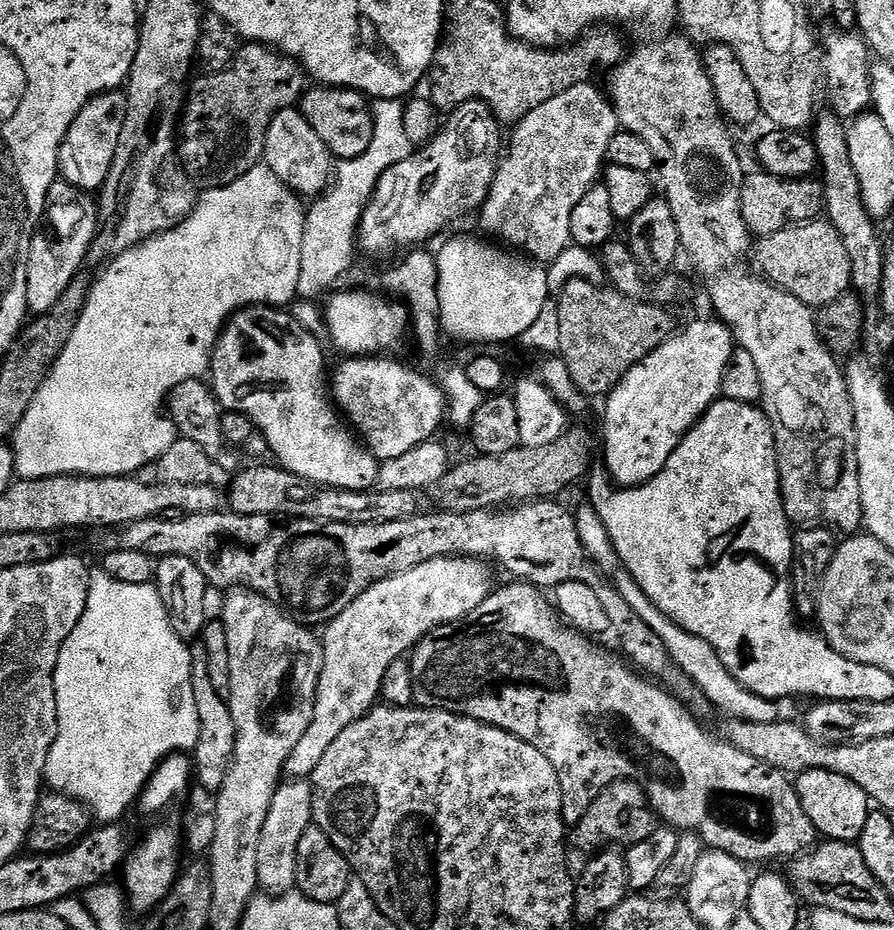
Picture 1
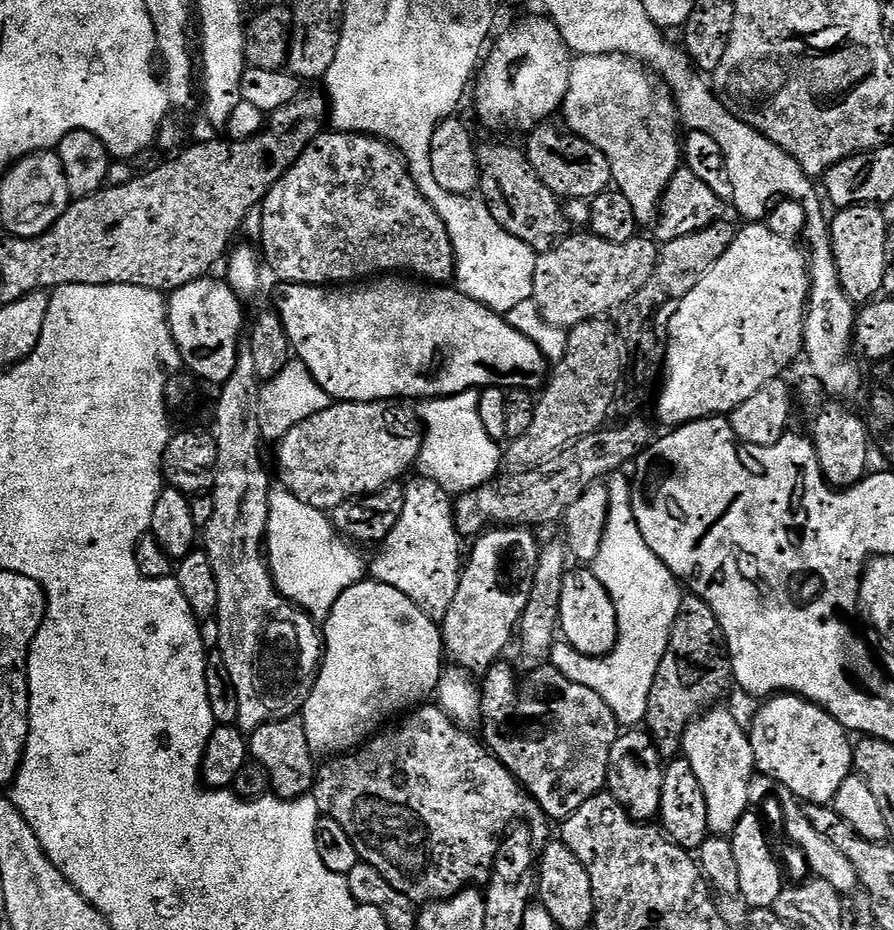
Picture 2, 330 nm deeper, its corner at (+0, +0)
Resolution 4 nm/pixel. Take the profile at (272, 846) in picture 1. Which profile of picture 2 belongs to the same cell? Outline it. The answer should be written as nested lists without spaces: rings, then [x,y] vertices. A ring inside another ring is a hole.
[[[303,719],[271,720],[268,724],[255,728],[250,733],[250,756],[268,772],[271,791],[281,800],[296,800],[313,791],[318,764],[310,750],[310,742],[306,742]]]

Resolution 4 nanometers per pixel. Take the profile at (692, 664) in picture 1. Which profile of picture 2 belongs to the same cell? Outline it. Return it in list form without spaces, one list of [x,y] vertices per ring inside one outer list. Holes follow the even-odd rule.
[[[623,471],[613,472],[607,477],[608,490],[608,521],[602,538],[602,546],[598,546],[598,554],[591,561],[590,571],[602,582],[606,594],[610,594],[612,605],[616,611],[616,645],[612,652],[605,656],[583,656],[568,645],[560,642],[553,647],[550,653],[550,664],[560,671],[570,682],[578,682],[578,686],[586,686],[594,690],[606,706],[612,708],[612,713],[620,726],[640,726],[645,723],[648,715],[648,699],[650,698],[650,686],[654,686],[654,674],[658,674],[658,666],[666,654],[668,639],[674,626],[674,618],[678,618],[680,601],[682,599],[682,584],[676,579],[676,575],[664,565],[646,546],[646,538],[642,538],[642,530],[638,530],[634,518],[634,506],[632,505],[632,490],[629,477]]]

